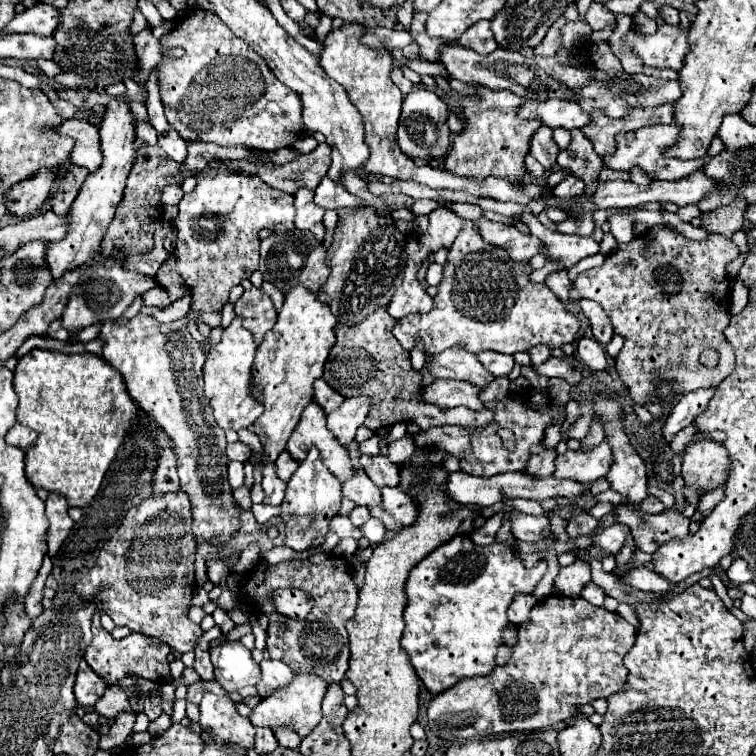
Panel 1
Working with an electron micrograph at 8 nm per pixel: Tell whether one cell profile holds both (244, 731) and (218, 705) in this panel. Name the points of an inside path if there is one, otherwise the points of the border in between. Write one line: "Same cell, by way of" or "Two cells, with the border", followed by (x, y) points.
Same cell, by way of (239, 724)

